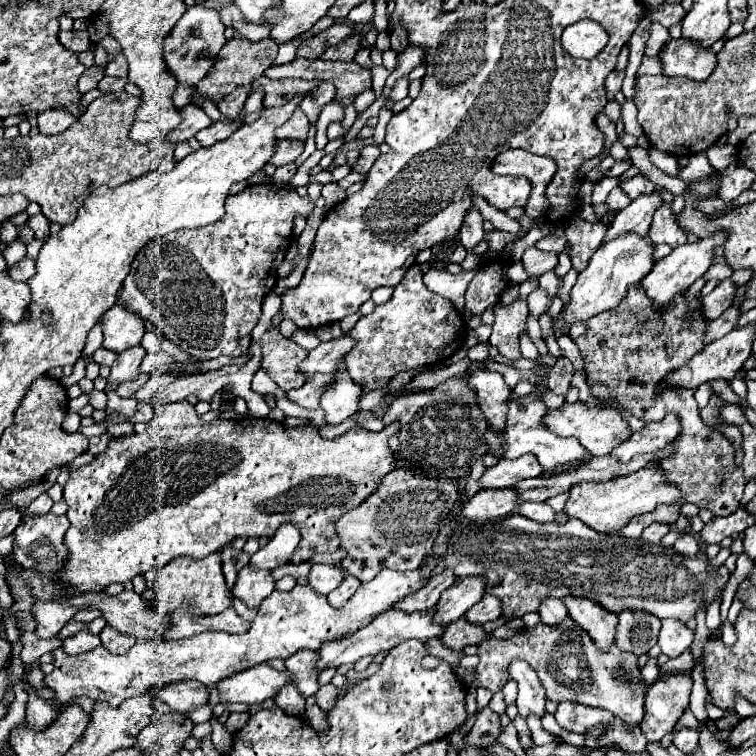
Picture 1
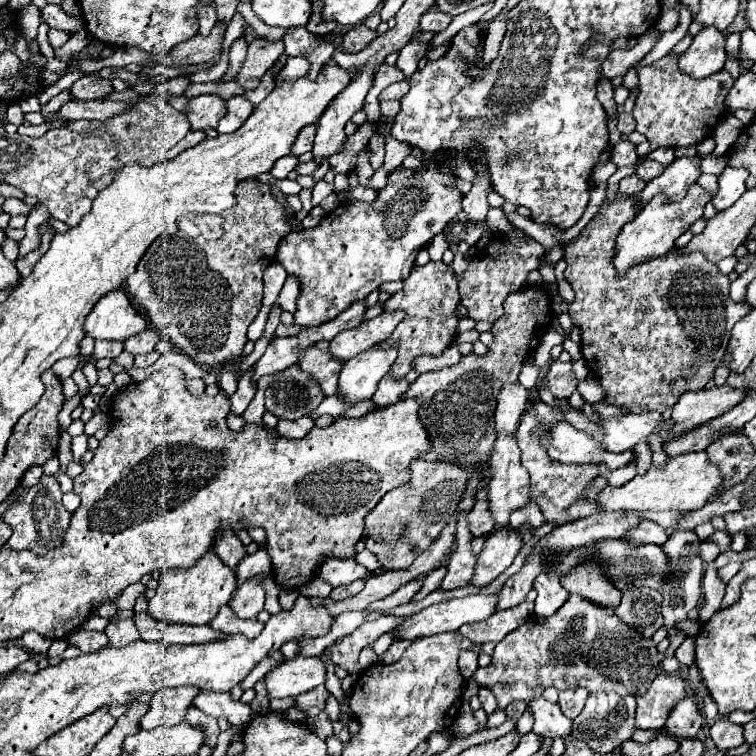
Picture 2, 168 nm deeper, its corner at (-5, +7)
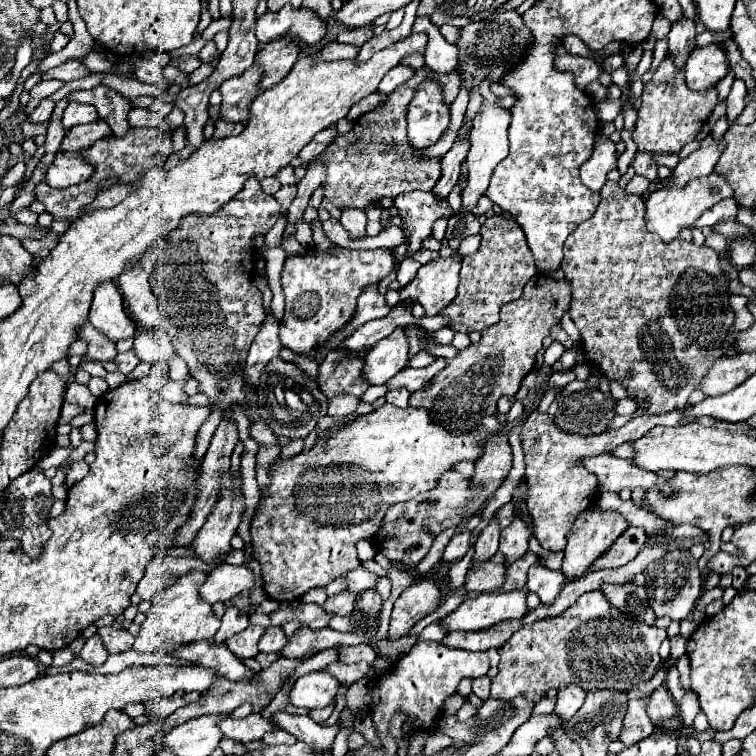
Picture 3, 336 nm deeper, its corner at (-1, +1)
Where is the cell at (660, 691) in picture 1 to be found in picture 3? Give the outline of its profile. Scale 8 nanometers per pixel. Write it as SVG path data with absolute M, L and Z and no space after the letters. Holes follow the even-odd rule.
M648 696L628 700L628 710L626 710L626 716L622 722L622 734L620 734L620 740L624 742L624 746L632 746L654 732L654 724L652 720L648 720L648 714L646 714L648 702L650 702Z

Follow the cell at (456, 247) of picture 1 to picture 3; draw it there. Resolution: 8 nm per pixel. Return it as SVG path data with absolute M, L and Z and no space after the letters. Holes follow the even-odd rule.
M454 214L448 220L448 228L446 228L446 240L452 248L458 248L460 240L464 240L466 236L478 234L480 232L480 222L476 220L474 214Z

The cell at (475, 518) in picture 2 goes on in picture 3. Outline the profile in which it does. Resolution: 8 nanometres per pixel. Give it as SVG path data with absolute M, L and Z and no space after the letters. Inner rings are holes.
M464 530L464 532L456 534L456 536L448 542L442 560L446 560L446 562L460 560L460 558L472 548L472 542L474 542L474 532L472 532L472 530Z

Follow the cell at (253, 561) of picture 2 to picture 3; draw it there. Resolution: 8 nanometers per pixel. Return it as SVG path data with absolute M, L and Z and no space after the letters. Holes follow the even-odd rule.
M220 564L208 574L208 580L200 588L200 596L214 604L214 602L226 602L234 596L238 596L244 590L254 588L254 574L246 566L232 566L232 564Z

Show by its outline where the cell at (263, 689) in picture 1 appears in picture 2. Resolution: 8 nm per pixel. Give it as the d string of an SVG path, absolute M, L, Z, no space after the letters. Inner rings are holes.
M294 658L266 676L270 698L300 696L326 682L326 666L320 658Z

